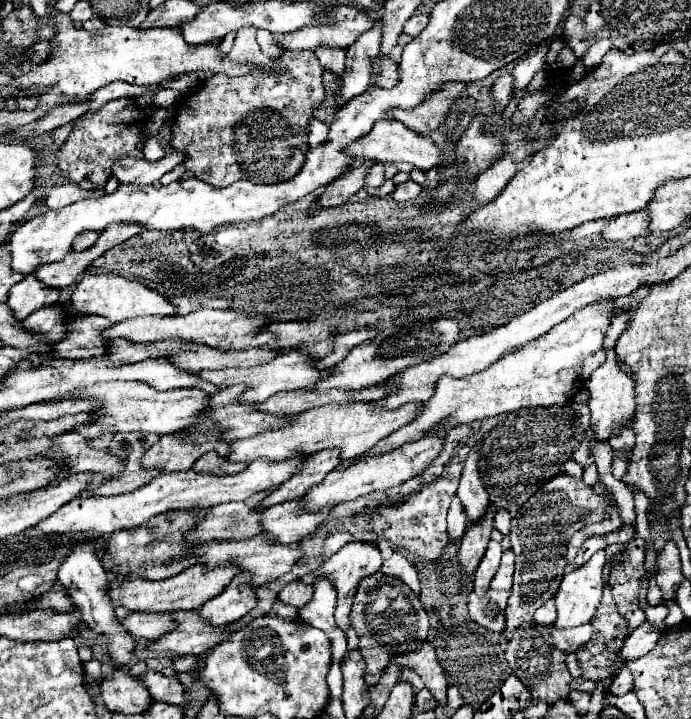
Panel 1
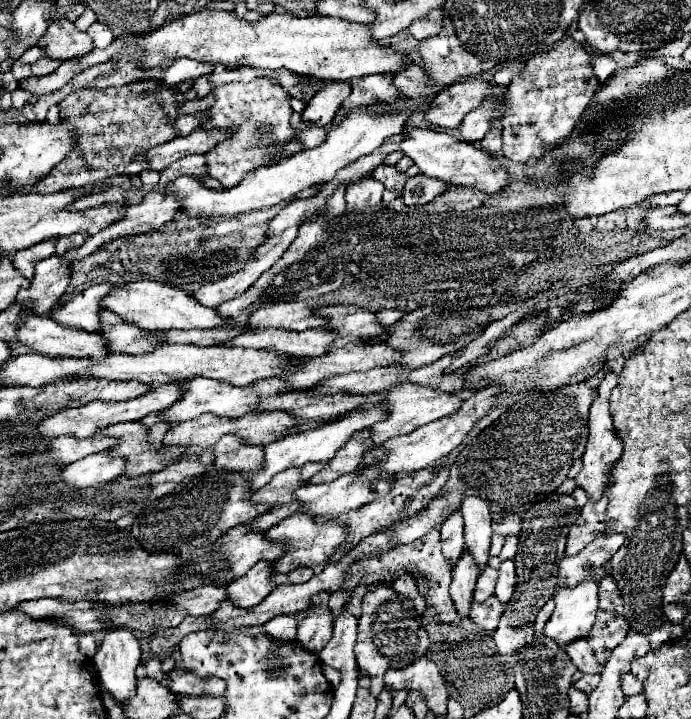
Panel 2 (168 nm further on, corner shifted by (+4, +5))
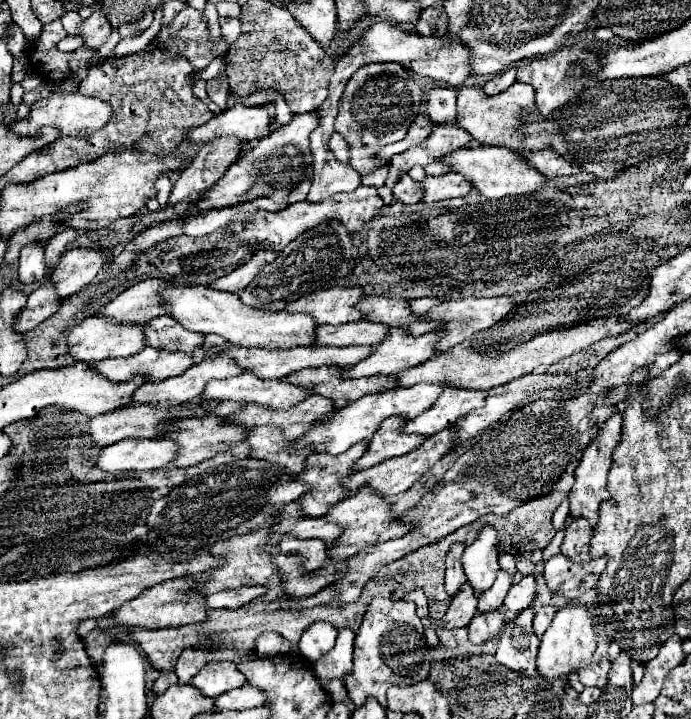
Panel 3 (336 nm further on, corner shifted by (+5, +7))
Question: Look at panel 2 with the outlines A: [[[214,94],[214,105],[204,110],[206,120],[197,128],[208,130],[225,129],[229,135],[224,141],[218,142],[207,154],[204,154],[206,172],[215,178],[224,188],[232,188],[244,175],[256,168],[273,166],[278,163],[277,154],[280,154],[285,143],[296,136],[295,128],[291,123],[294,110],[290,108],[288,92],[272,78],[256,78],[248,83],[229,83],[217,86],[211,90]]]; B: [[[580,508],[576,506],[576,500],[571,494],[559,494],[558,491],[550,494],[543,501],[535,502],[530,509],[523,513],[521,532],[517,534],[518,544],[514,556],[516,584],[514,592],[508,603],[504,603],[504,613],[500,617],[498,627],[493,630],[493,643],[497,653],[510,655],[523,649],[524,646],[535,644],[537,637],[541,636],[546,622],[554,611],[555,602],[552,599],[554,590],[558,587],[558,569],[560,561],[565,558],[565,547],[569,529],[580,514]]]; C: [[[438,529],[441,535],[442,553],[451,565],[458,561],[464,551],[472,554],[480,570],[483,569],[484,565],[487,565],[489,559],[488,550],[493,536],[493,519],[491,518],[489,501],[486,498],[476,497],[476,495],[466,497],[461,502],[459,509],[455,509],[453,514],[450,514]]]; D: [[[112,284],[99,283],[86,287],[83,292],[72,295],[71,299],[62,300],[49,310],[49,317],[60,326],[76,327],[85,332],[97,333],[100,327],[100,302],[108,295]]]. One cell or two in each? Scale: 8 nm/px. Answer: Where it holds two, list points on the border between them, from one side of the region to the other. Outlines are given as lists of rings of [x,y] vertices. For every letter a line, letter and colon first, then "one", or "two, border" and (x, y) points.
A: one
B: two, border (551, 599), (537, 612), (533, 622), (532, 627), (536, 637)
C: two, border (459, 509), (463, 519), (464, 544), (467, 550)
D: one

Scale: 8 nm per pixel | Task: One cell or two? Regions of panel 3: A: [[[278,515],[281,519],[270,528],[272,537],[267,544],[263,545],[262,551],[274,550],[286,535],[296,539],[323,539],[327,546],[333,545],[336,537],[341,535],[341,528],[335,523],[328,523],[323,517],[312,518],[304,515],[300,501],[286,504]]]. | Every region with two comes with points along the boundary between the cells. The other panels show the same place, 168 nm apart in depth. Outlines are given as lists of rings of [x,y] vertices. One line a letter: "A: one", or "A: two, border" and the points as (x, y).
A: one

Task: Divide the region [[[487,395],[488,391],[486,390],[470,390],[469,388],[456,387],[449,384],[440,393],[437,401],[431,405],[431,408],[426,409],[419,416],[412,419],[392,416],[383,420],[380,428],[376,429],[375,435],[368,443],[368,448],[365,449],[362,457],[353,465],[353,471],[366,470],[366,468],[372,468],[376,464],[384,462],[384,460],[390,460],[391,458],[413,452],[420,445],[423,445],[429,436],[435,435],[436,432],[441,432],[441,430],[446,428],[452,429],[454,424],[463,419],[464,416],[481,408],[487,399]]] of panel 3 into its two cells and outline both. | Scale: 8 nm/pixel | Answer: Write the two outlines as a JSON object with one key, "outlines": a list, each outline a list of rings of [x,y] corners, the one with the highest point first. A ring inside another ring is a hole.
{"outlines":[[[[449,384],[431,408],[415,418],[407,419],[402,426],[402,432],[429,437],[446,428],[452,429],[464,416],[481,408],[487,395],[486,390],[470,390]]],[[[397,416],[383,420],[380,428],[376,429],[375,435],[368,443],[368,448],[353,465],[353,471],[372,468],[384,460],[403,456],[423,445],[428,437],[402,432],[405,422],[407,422],[406,418]]]]}

